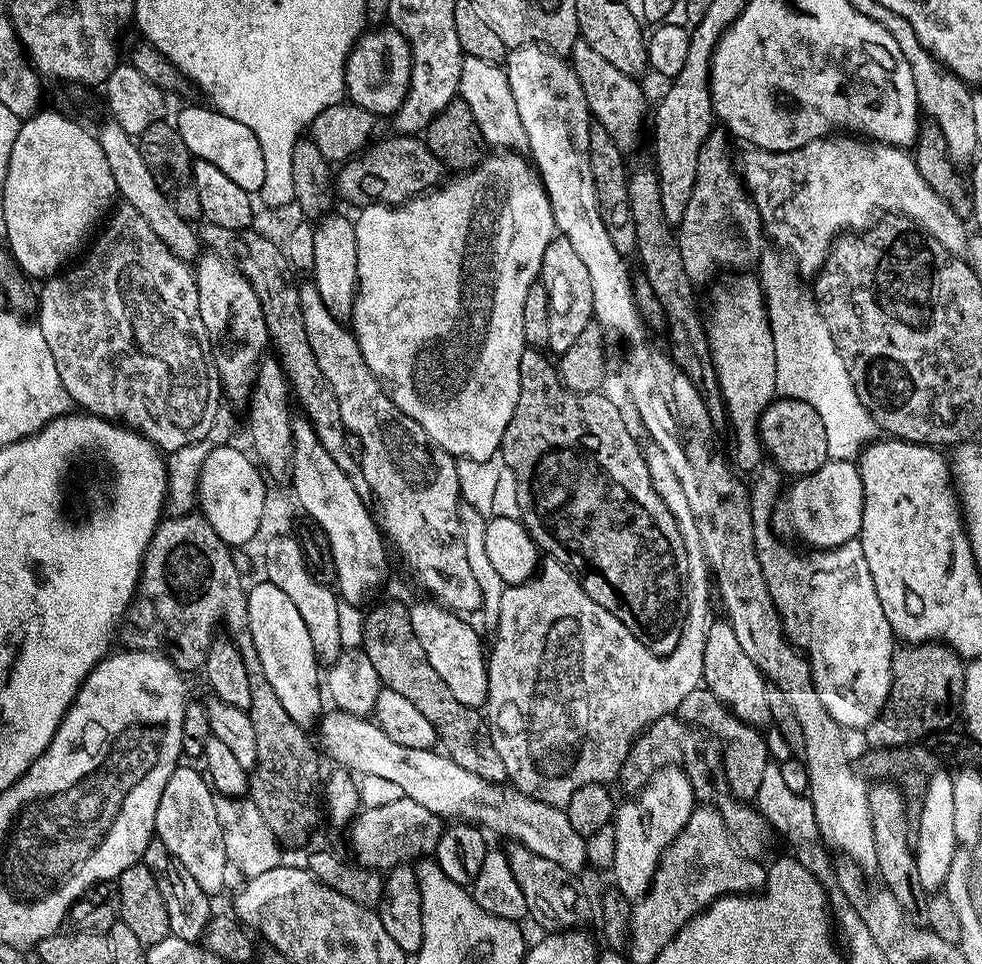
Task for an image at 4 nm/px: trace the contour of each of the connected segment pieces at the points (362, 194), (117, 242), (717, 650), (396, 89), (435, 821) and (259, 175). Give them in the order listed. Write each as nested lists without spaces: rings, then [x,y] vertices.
[[[392,134],[389,140],[378,140],[365,148],[359,158],[349,158],[339,165],[334,176],[334,192],[339,199],[341,196],[355,206],[407,204],[445,179],[445,165],[419,135]]]
[[[121,203],[111,213],[107,224],[108,229],[104,233],[101,231],[95,237],[95,240],[97,239],[96,245],[94,245],[94,240],[91,247],[87,249],[87,252],[89,251],[88,257],[77,268],[69,267],[67,270],[49,276],[47,280],[43,281],[41,288],[44,289],[39,289],[38,292],[38,313],[40,312],[38,325],[42,330],[43,337],[46,338],[46,342],[49,343],[50,350],[53,352],[58,375],[73,405],[79,406],[85,413],[102,416],[105,420],[119,422],[127,427],[134,428],[151,444],[155,444],[165,453],[174,452],[180,447],[196,444],[206,438],[214,424],[215,415],[222,407],[220,375],[216,369],[216,360],[212,356],[212,347],[210,346],[210,338],[206,334],[206,326],[202,326],[202,314],[198,314],[196,277],[193,269],[185,261],[178,259],[166,246],[166,242],[162,242],[162,238],[158,238],[158,234],[154,234],[154,230],[150,230],[150,222],[146,222],[146,218],[142,218],[142,214],[138,214],[138,210],[134,210],[134,206]]]
[[[713,619],[710,630],[706,634],[706,650],[702,658],[702,666],[704,667],[703,687],[711,690],[738,719],[749,724],[751,728],[761,730],[767,729],[772,724],[770,700],[766,698],[769,685],[758,670],[758,666],[750,662],[746,650],[742,650],[727,619]]]
[[[376,26],[371,30],[365,31],[348,51],[348,61],[344,63],[344,91],[347,99],[353,104],[362,106],[362,110],[372,113],[377,118],[383,118],[383,116],[392,118],[395,117],[408,93],[412,73],[412,51],[406,38],[397,28]]]
[[[409,796],[398,798],[398,802],[389,802],[387,806],[364,808],[356,813],[350,825],[355,863],[369,870],[387,870],[419,861],[435,853],[445,827],[445,821],[426,810],[426,806],[418,806],[418,802]]]
[[[211,106],[203,107],[184,108],[174,117],[176,129],[182,134],[193,157],[214,162],[214,166],[218,166],[218,170],[222,170],[222,174],[230,177],[237,186],[242,186],[242,190],[259,193],[262,178],[266,178],[266,162],[262,162],[262,146],[258,146],[254,130],[250,130],[250,126],[242,126],[242,122],[234,122],[234,118],[226,118],[226,114]]]

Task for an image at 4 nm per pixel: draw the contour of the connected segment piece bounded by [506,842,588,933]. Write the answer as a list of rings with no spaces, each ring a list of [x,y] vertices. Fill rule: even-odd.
[[[515,842],[509,843],[506,851],[510,870],[522,889],[522,898],[526,898],[530,920],[541,924],[545,933],[566,932],[584,926],[588,920],[588,896],[580,889],[576,881],[579,879],[573,873],[562,870],[558,862],[550,862],[550,858],[542,858],[542,854],[534,854]]]

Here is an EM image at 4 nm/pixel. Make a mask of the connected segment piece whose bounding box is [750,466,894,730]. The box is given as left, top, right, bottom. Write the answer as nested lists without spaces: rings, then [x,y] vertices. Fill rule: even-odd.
[[[775,467],[766,468],[750,484],[750,499],[756,553],[762,566],[762,574],[766,578],[766,586],[770,590],[770,598],[782,618],[784,635],[808,657],[812,685],[818,690],[818,698],[822,698],[822,706],[826,706],[826,714],[830,714],[830,718],[834,718],[834,722],[838,722],[845,730],[863,730],[870,722],[874,722],[874,718],[888,701],[894,651],[892,627],[890,622],[886,622],[886,614],[882,614],[882,602],[878,602],[878,590],[874,590],[874,578],[870,578],[870,566],[866,566],[866,554],[862,554],[859,539],[837,548],[809,551],[809,556],[803,556],[802,553],[779,544],[776,541],[777,533],[772,527],[772,513],[776,511],[782,496],[782,476]]]

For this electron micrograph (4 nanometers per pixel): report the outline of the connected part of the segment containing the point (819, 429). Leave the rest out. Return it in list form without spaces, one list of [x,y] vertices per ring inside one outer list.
[[[777,398],[760,415],[760,442],[765,453],[776,452],[775,465],[789,477],[809,476],[828,461],[826,450],[826,426],[818,416],[818,410],[801,400]]]

